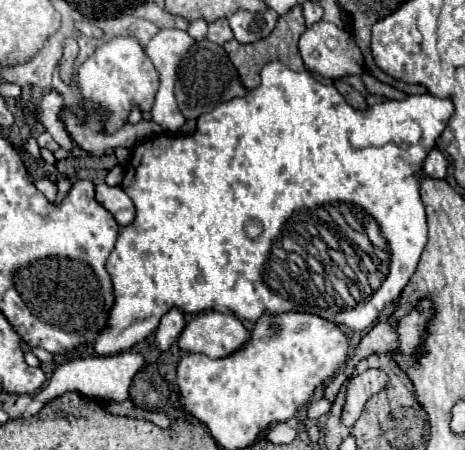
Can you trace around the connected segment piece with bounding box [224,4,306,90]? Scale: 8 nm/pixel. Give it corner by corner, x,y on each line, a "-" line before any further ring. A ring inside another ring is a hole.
298,4
288,14
284,14
284,16
278,18
278,24
276,24
276,28
272,30
272,34
268,38
258,40
254,44
240,44
238,40
226,42
224,48
226,48
232,64
238,68
242,84
248,90
258,88
260,86
260,68
264,68
264,64
268,64
268,62
282,62
288,68
296,70
296,72
304,70
304,62
302,62
302,56
300,56
300,50
298,50
298,38
304,32
304,28
306,28
306,24
304,24
304,16
302,16
302,6

